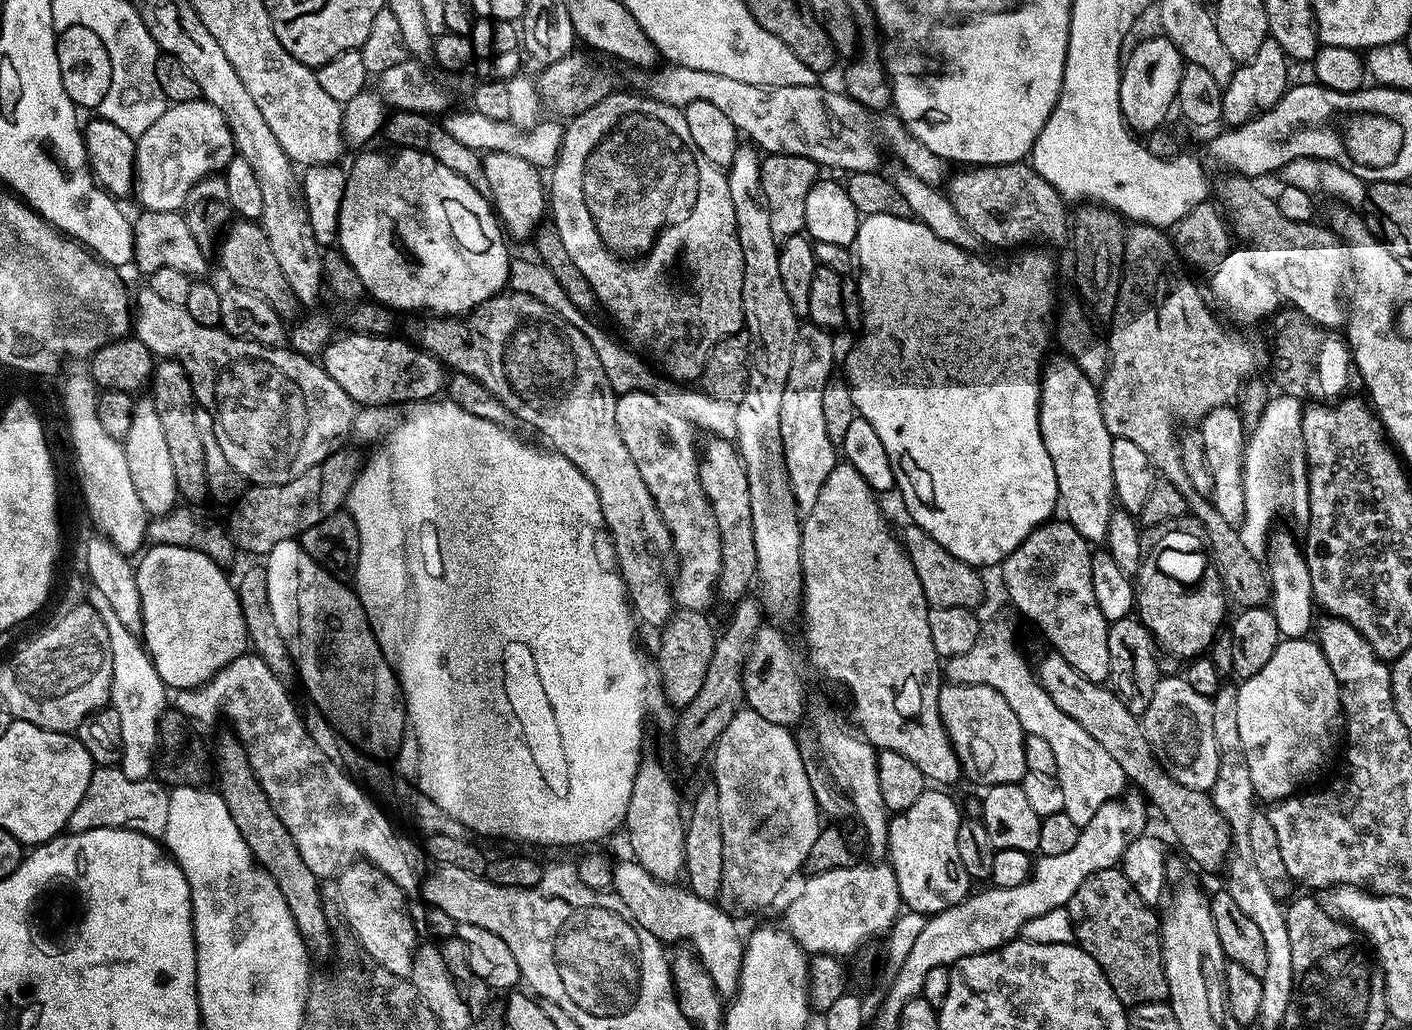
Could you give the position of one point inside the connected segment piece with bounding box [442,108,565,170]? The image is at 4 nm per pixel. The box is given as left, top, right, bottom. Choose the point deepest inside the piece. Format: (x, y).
(540, 145)

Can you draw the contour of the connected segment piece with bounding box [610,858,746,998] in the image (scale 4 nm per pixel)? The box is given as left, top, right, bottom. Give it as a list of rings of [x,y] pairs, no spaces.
[[[635,858],[615,861],[612,869],[611,891],[616,893],[626,906],[630,906],[630,914],[650,934],[654,934],[661,942],[669,942],[675,936],[688,936],[700,964],[705,968],[707,979],[717,993],[735,997],[740,986],[740,967],[744,961],[745,941],[742,932],[736,929],[731,915],[720,907],[719,903],[698,898],[698,894],[688,891],[687,887],[672,888],[671,883],[655,880]]]

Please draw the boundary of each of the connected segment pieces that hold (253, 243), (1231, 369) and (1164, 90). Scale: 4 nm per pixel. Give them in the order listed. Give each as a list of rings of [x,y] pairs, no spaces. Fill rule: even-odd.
[[[237,219],[225,231],[221,244],[220,264],[226,272],[228,282],[233,287],[250,290],[258,293],[264,300],[270,302],[281,319],[292,320],[297,317],[300,303],[295,296],[284,271],[281,269],[262,226],[255,221]]]
[[[1133,223],[1127,229],[1120,289],[1116,309],[1110,319],[1112,329],[1106,335],[1108,370],[1099,385],[1102,418],[1106,422],[1106,430],[1110,430],[1114,438],[1121,436],[1135,442],[1150,458],[1157,473],[1184,495],[1188,512],[1199,518],[1206,540],[1208,535],[1212,565],[1218,570],[1227,599],[1231,603],[1233,600],[1241,609],[1262,608],[1269,603],[1272,595],[1272,585],[1265,565],[1254,558],[1254,554],[1246,551],[1237,525],[1226,522],[1226,518],[1218,514],[1209,497],[1198,494],[1191,488],[1182,466],[1176,423],[1179,420],[1199,422],[1206,414],[1210,414],[1210,410],[1231,405],[1244,391],[1245,384],[1259,373],[1256,371],[1263,364],[1265,367],[1269,363],[1270,352],[1269,349],[1264,349],[1262,341],[1251,340],[1244,333],[1247,331],[1236,326],[1229,327],[1219,315],[1216,317],[1208,309],[1199,286],[1188,277],[1187,271],[1189,269],[1180,259],[1173,237],[1165,229],[1138,223]]]
[[[1163,34],[1142,41],[1129,56],[1127,53],[1120,73],[1120,109],[1124,123],[1133,133],[1149,134],[1167,121],[1164,119],[1168,111],[1171,108],[1173,111],[1176,104],[1178,82],[1182,78],[1185,63],[1178,46]]]

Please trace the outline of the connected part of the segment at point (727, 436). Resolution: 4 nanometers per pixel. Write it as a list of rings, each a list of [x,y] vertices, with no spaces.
[[[516,257],[509,263],[508,267],[508,286],[513,292],[530,294],[531,297],[538,298],[547,308],[554,310],[568,324],[572,324],[578,329],[582,329],[586,334],[591,345],[598,354],[603,370],[606,372],[607,380],[616,395],[624,395],[634,392],[650,392],[651,396],[656,398],[659,403],[673,415],[681,416],[693,424],[693,427],[706,430],[717,439],[731,440],[735,439],[737,434],[737,405],[732,402],[719,401],[716,398],[710,398],[701,389],[685,386],[677,381],[671,380],[665,375],[653,374],[649,366],[644,364],[636,355],[628,354],[627,350],[620,346],[611,336],[600,326],[588,321],[589,317],[583,313],[580,308],[574,306],[566,290],[562,289],[561,284],[555,278],[548,266],[541,261],[524,260]]]

